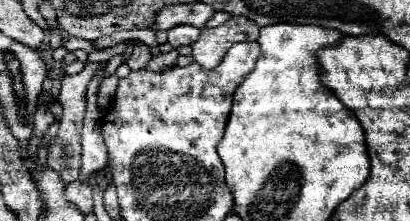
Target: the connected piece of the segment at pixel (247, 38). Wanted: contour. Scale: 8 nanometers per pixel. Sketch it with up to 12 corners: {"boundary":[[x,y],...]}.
{"boundary":[[233,16],[203,28],[191,46],[203,68],[215,68],[235,42],[259,38],[259,26]]}

